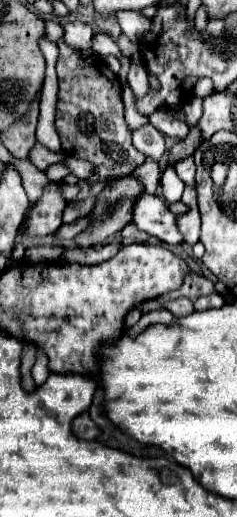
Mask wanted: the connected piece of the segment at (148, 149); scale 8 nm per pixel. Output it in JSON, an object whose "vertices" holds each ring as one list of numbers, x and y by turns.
{"vertices":[[150,123,140,127,138,131,134,131,132,133,132,141,134,141,134,147,142,155,146,155,146,157,150,157,154,161,158,161,164,155,164,151,166,151,164,135,154,125,150,125]]}

